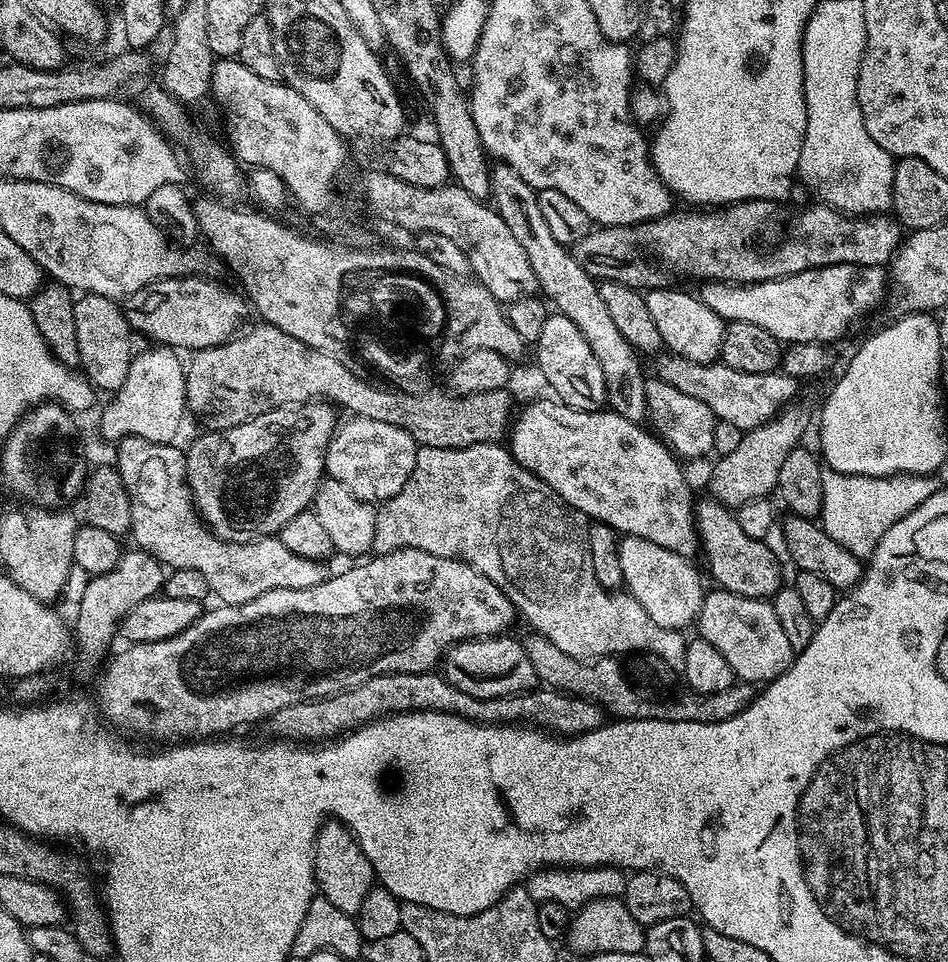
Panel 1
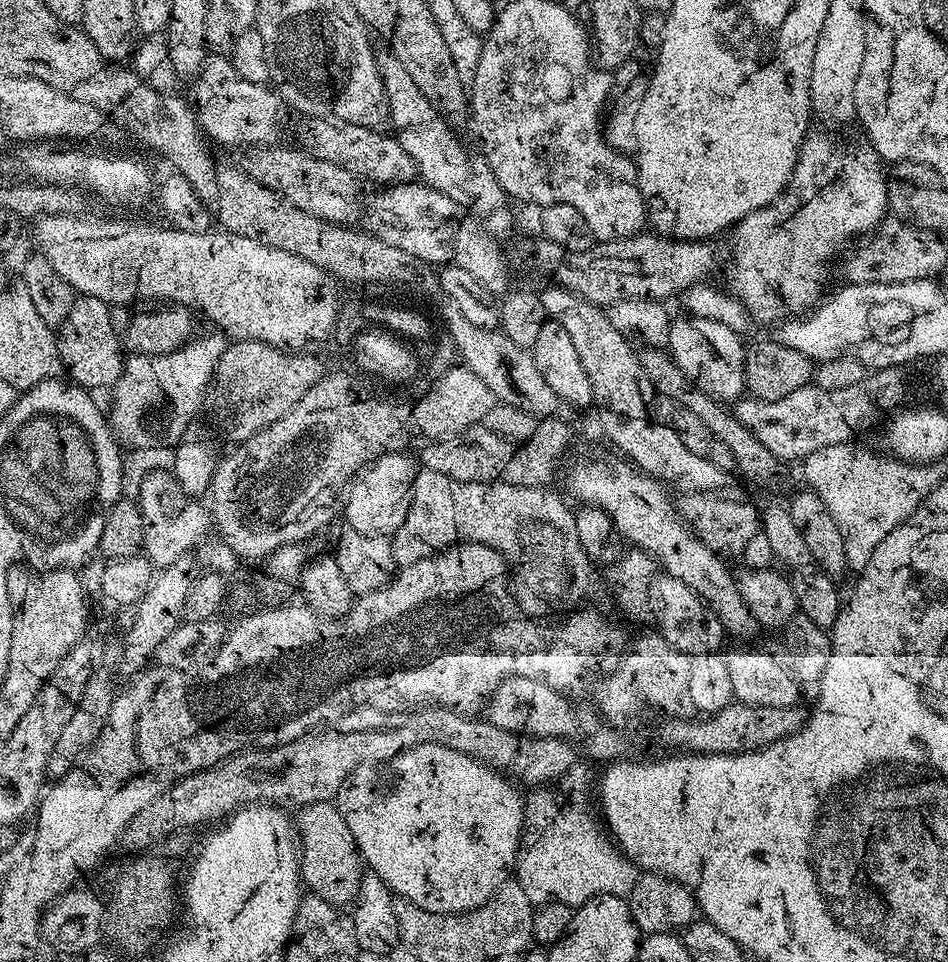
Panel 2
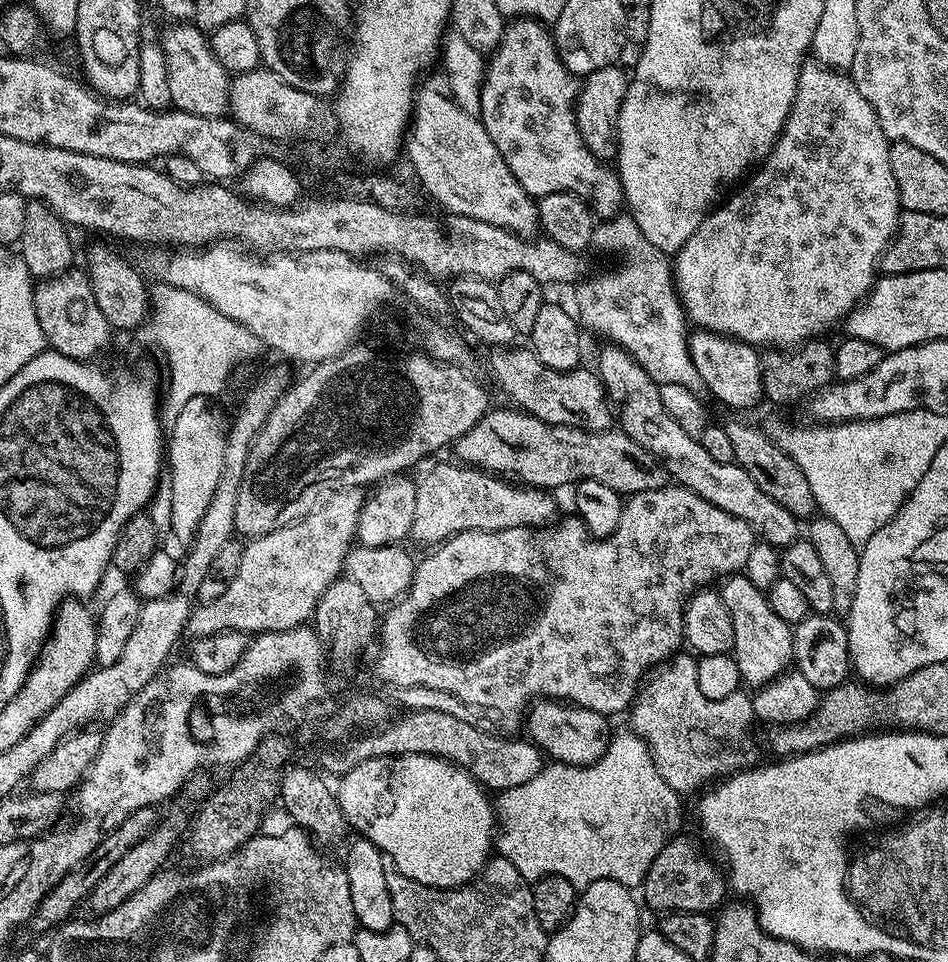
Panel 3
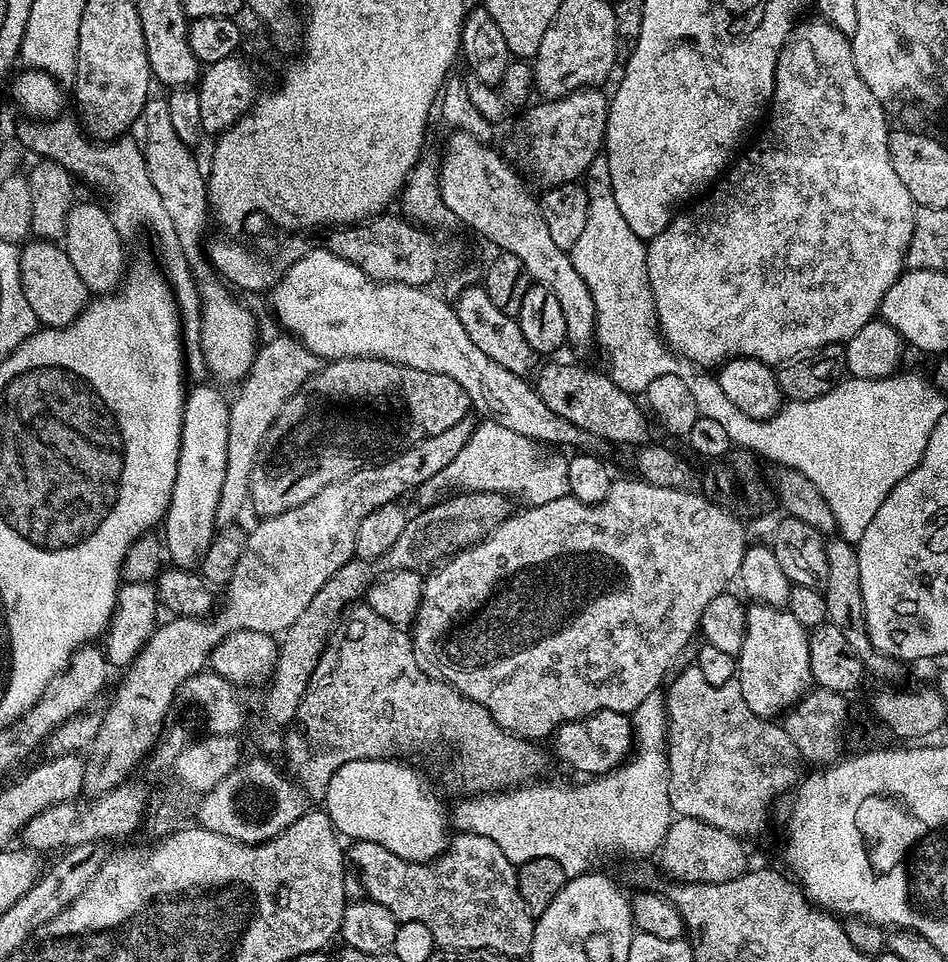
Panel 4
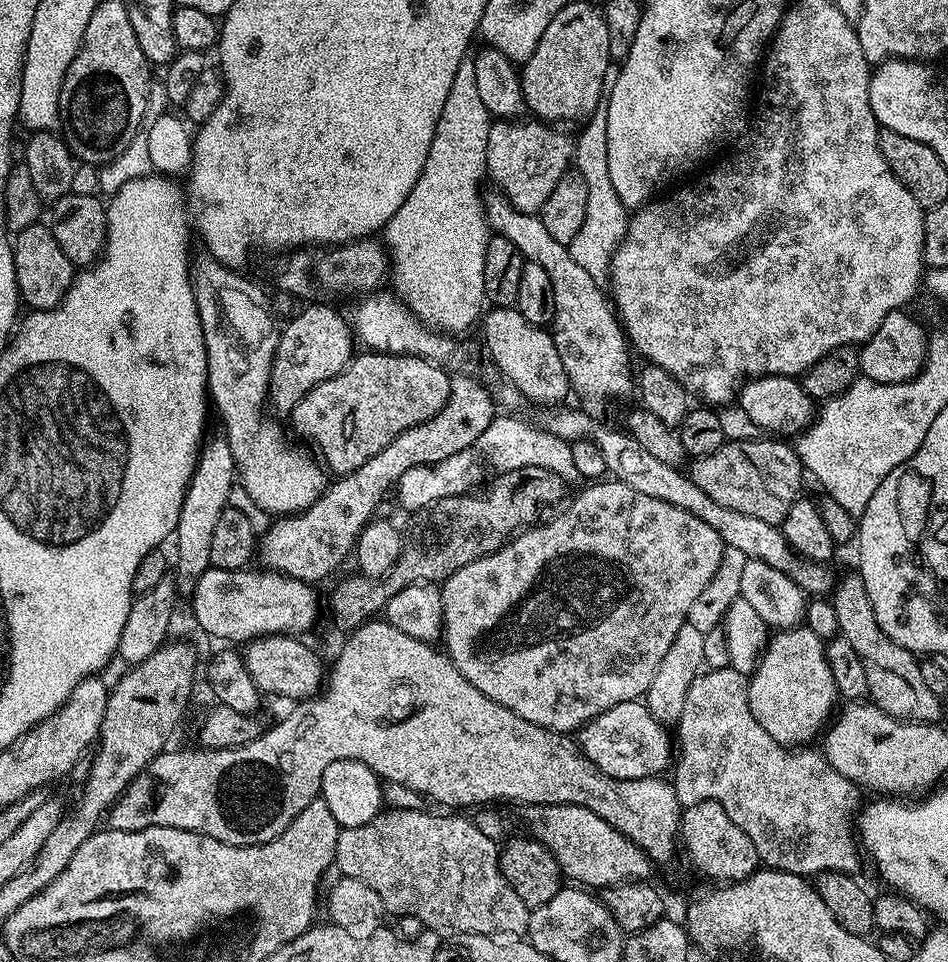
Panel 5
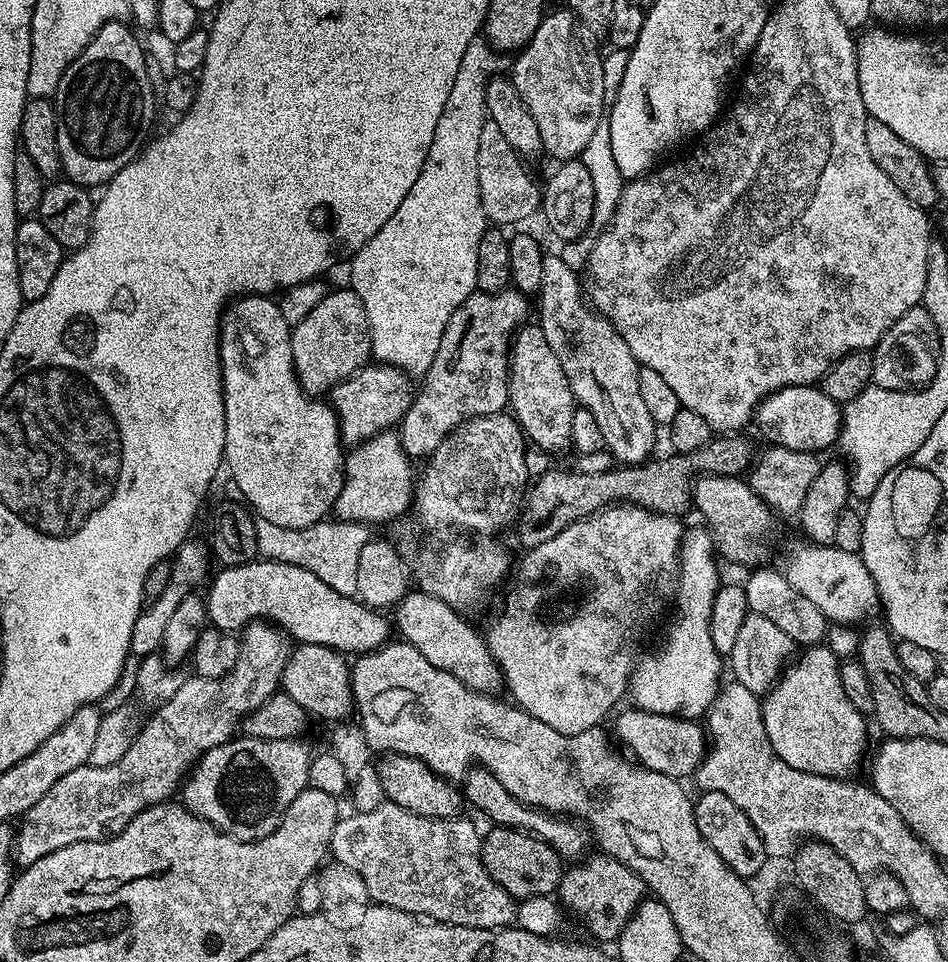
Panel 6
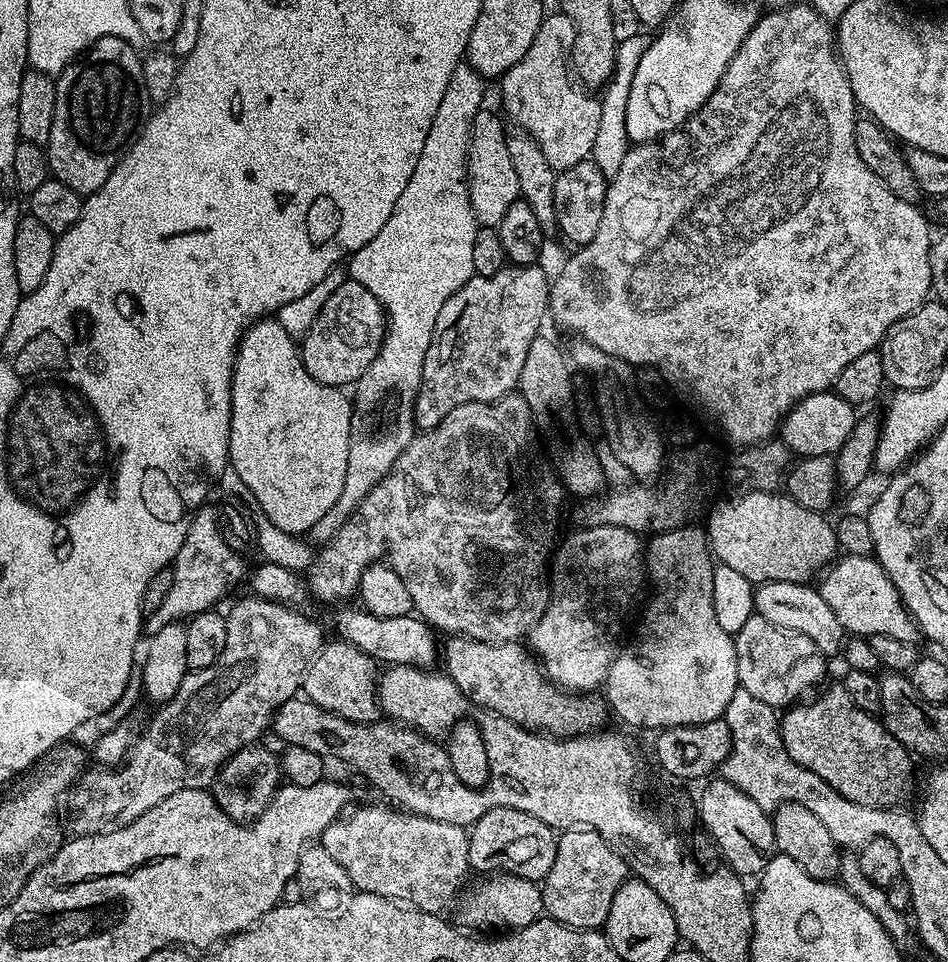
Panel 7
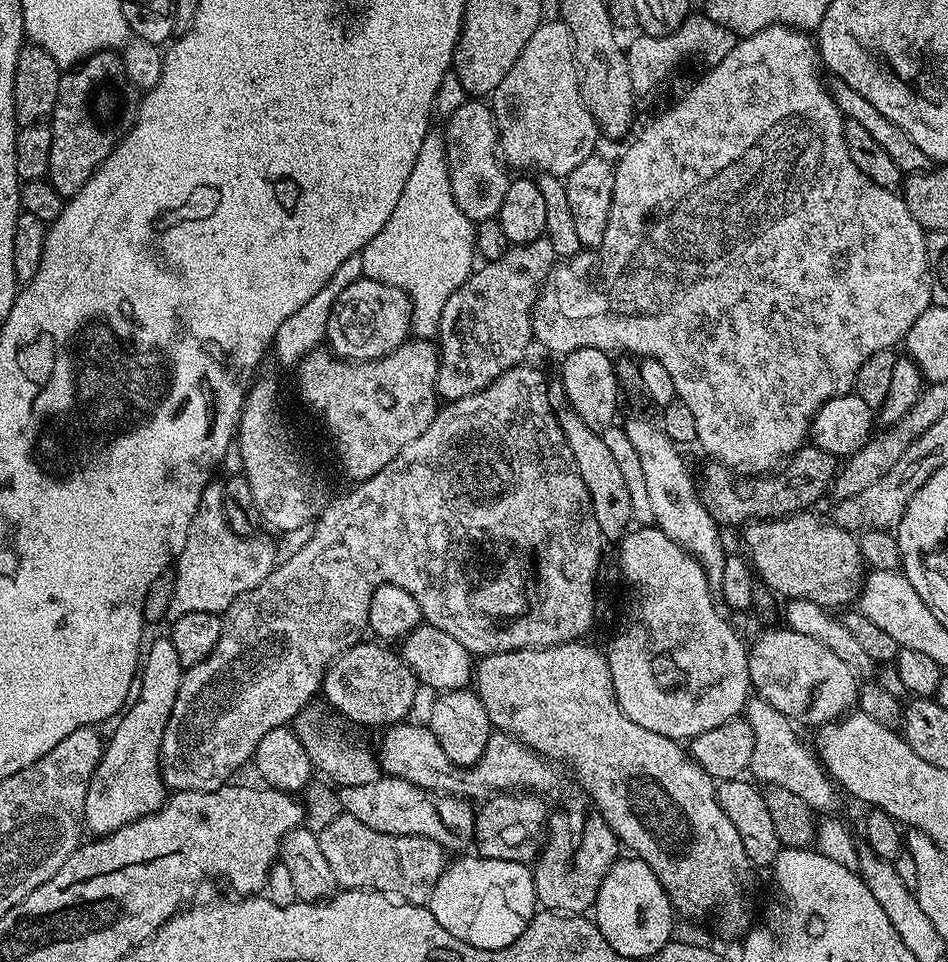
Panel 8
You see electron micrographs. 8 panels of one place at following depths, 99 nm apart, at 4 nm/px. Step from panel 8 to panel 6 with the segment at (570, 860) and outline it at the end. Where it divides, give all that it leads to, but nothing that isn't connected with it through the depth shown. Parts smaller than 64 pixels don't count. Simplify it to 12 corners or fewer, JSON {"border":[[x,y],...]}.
{"border":[[607,854],[563,869],[558,900],[616,942],[646,889]]}

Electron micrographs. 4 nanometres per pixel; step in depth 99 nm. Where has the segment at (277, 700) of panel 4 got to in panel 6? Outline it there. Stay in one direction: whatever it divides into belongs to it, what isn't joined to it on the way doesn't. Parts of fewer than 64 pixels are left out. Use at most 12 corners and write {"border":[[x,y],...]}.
{"border":[[744,434],[600,473],[542,473],[512,532],[533,548],[614,504],[683,517],[697,474],[740,476]]}

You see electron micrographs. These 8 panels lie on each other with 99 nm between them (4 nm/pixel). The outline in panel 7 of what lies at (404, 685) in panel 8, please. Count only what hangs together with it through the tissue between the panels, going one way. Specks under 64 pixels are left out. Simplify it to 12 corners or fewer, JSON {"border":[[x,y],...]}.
{"border":[[343,640],[308,665],[303,695],[355,723],[379,715],[378,664]]}

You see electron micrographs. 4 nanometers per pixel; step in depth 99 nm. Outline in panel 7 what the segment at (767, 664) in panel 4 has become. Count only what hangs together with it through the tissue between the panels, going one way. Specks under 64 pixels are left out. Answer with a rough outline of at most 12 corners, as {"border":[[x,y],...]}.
{"border":[[843,683],[779,717],[786,754],[858,806],[903,805],[913,757]]}

